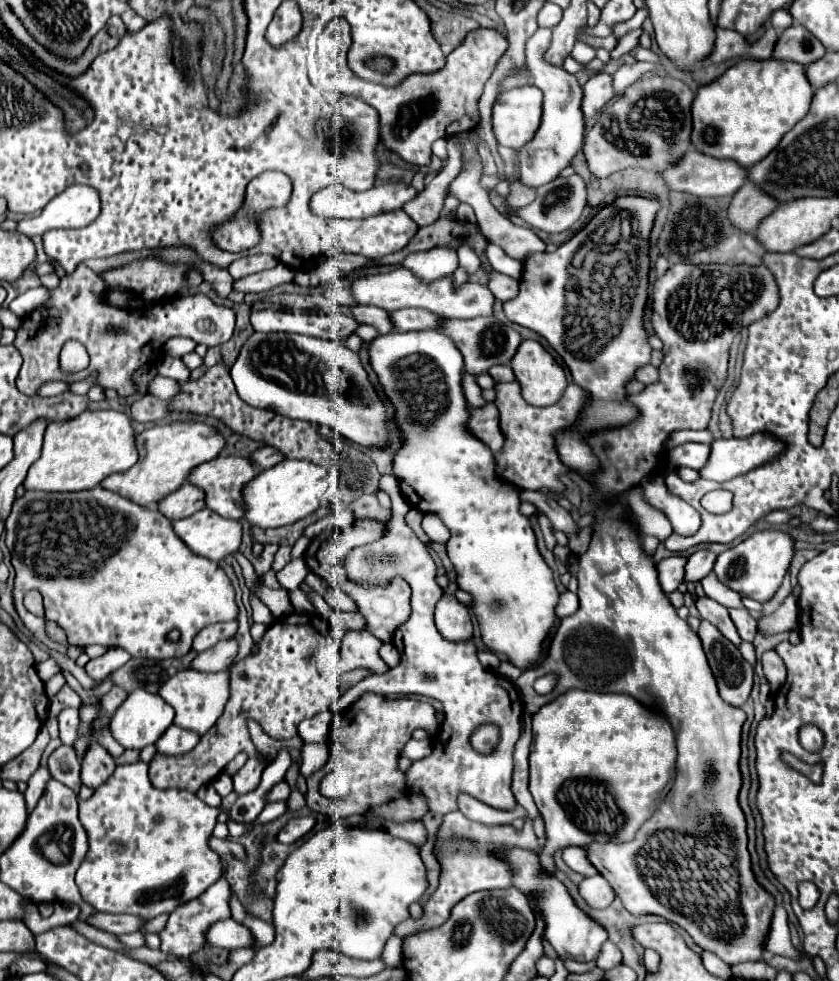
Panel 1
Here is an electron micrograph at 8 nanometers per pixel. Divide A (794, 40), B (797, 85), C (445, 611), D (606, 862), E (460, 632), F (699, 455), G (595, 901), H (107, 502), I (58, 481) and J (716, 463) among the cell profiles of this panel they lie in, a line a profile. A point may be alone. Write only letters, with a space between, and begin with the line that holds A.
A
B
C E
D
F
G
H
I
J

